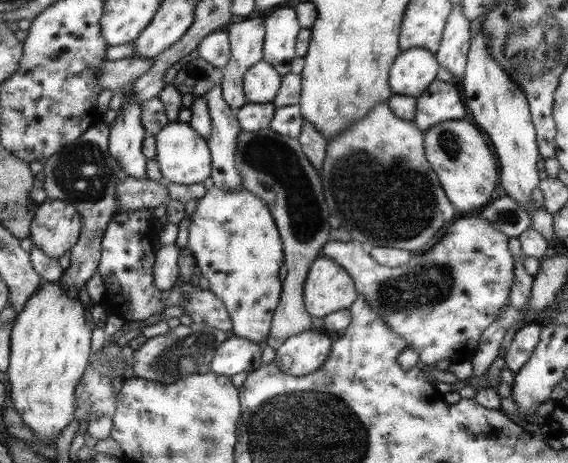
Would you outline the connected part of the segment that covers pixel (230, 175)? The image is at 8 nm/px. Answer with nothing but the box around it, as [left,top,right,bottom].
[204,83,242,192]

